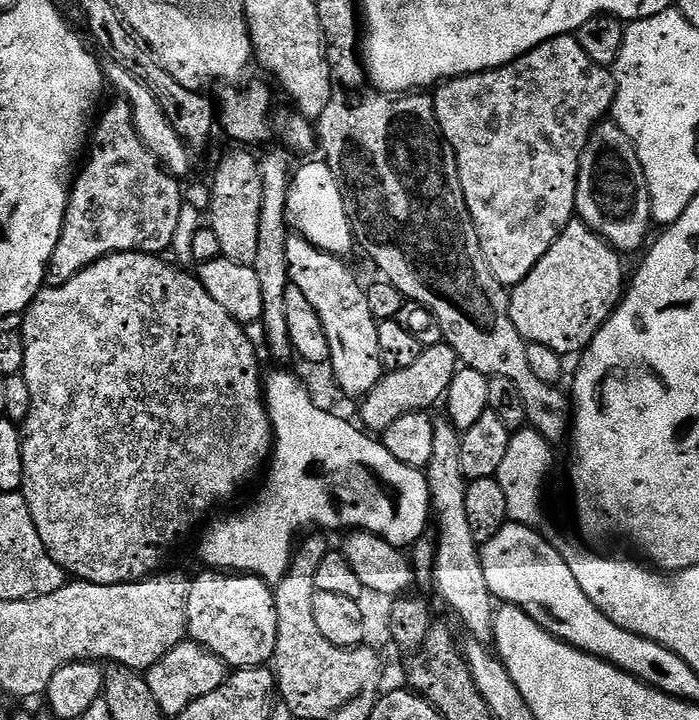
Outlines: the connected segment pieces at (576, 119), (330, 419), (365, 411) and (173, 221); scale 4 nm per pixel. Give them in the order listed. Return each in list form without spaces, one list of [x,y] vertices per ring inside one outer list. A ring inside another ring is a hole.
[[[572,34],[542,42],[525,56],[518,57],[512,64],[446,80],[435,89],[432,104],[436,107],[436,121],[440,127],[440,133],[444,135],[456,155],[458,178],[462,182],[462,194],[466,198],[470,218],[478,230],[478,242],[482,242],[482,254],[486,254],[486,262],[490,266],[494,278],[498,278],[500,284],[515,286],[524,281],[530,274],[530,270],[534,270],[534,266],[538,266],[542,254],[546,254],[546,250],[550,250],[550,246],[554,246],[554,242],[558,242],[562,230],[566,230],[566,226],[576,216],[576,191],[578,190],[580,160],[584,156],[584,148],[596,125],[611,113],[612,103],[615,101],[616,78],[613,69],[598,66],[598,62],[591,60],[586,55],[586,50],[582,50],[582,46],[578,46],[575,35]]]
[[[272,372],[269,376],[267,373],[263,385],[264,403],[268,405],[268,417],[272,420],[274,441],[266,468],[268,481],[252,508],[244,508],[233,516],[224,516],[205,530],[200,540],[200,556],[208,563],[205,565],[209,569],[261,576],[275,586],[288,572],[294,545],[305,530],[348,528],[344,530],[372,532],[399,549],[403,549],[404,544],[415,545],[429,531],[432,495],[428,489],[428,477],[421,469],[398,462],[383,442],[363,427],[355,423],[352,425],[350,421],[319,408],[294,373]]]
[[[435,344],[424,348],[418,362],[406,366],[406,370],[385,371],[384,377],[360,401],[360,420],[369,433],[382,434],[389,426],[398,422],[402,414],[411,412],[428,412],[436,403],[443,401],[450,390],[450,382],[454,382],[456,373],[462,365],[458,354],[448,344]]]
[[[116,98],[102,112],[99,113],[98,123],[90,132],[88,161],[81,172],[79,169],[70,185],[62,234],[58,238],[58,246],[54,246],[54,254],[50,254],[50,262],[44,275],[45,285],[49,288],[70,282],[70,278],[86,270],[86,266],[115,252],[167,253],[174,242],[174,234],[178,234],[178,218],[182,218],[182,210],[186,207],[184,192],[180,189],[181,181],[142,142],[127,100]]]

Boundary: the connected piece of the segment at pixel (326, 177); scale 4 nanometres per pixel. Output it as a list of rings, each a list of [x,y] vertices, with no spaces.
[[[327,161],[308,162],[295,169],[287,192],[286,216],[288,227],[293,233],[306,238],[323,252],[346,258],[356,248],[340,181],[330,170]]]

